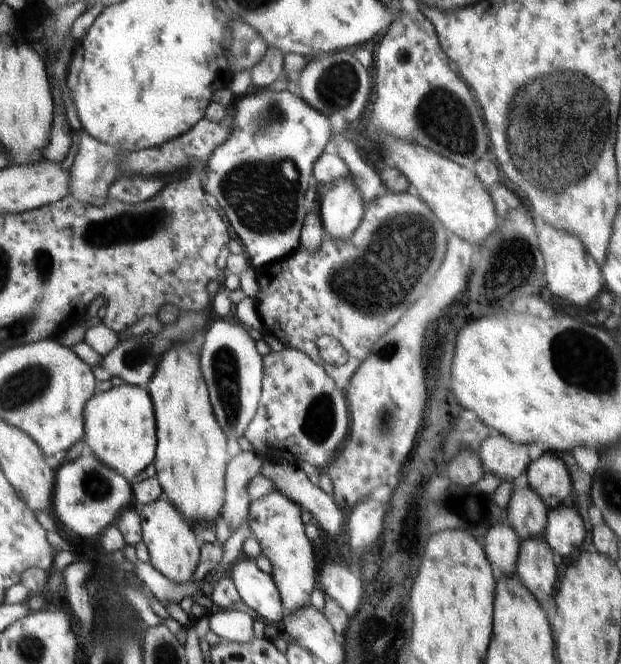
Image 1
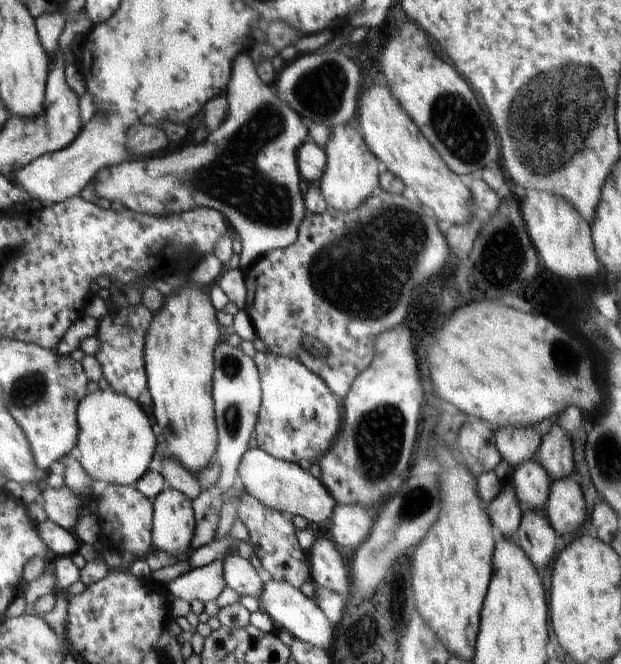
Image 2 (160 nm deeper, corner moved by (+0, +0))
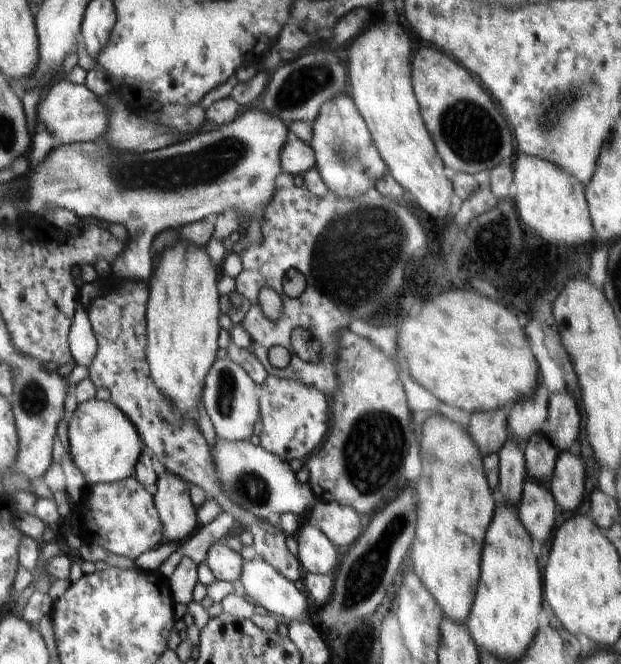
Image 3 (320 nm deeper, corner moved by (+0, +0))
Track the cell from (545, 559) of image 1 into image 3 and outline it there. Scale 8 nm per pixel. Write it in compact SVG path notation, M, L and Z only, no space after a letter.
M525 480L519 505L516 507L524 530L536 542L544 542L552 533L556 522L556 502L547 484Z

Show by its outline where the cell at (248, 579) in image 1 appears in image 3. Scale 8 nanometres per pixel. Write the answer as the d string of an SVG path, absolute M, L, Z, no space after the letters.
M227 540L216 542L206 556L206 566L212 570L218 581L234 583L240 580L244 559L239 552L227 546Z

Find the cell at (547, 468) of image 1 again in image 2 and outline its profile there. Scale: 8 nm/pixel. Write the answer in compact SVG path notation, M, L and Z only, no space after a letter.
M560 426L550 428L550 432L542 438L537 456L545 471L549 472L552 482L570 476L574 470L570 436Z

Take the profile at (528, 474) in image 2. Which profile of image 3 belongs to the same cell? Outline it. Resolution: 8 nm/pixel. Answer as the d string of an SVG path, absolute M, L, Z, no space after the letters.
M541 434L532 436L524 445L523 451L527 479L548 485L560 452Z

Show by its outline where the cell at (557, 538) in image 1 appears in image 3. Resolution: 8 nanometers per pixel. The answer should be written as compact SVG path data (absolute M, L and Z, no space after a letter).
M577 448L560 452L548 484L557 512L572 512L582 504L585 479L584 464Z

